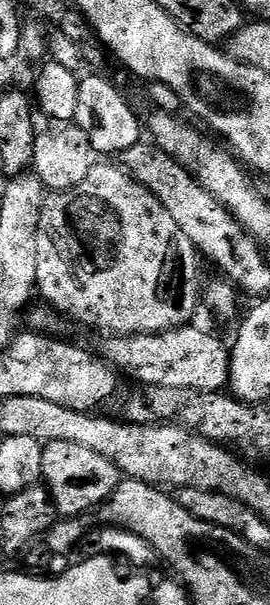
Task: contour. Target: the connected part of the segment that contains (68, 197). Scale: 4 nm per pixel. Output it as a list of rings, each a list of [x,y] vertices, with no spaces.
[[[100,161],[92,167],[86,179],[71,191],[57,191],[49,194],[44,200],[44,208],[38,221],[38,273],[36,274],[36,291],[45,304],[53,311],[59,313],[65,320],[73,319],[76,323],[81,323],[84,327],[93,327],[96,331],[108,331],[112,337],[127,337],[129,335],[153,335],[159,331],[169,331],[175,327],[182,327],[193,322],[192,314],[196,311],[196,302],[199,304],[202,299],[202,285],[198,283],[196,273],[196,259],[198,252],[196,247],[178,229],[174,217],[166,213],[162,201],[150,193],[134,177],[124,170],[123,166],[112,161]]]

